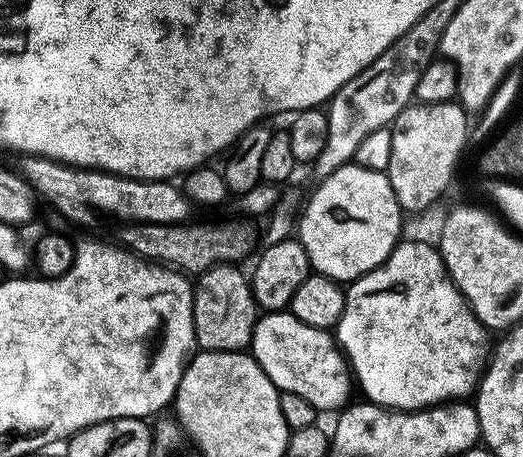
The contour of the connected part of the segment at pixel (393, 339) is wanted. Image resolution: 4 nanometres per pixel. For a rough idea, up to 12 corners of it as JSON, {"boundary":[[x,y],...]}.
{"boundary":[[429,244],[346,288],[334,338],[372,403],[476,390],[488,332]]}

